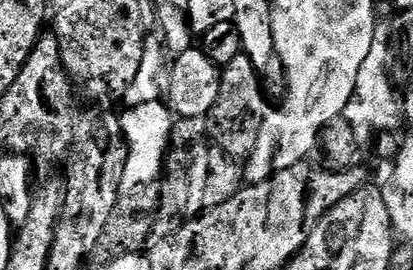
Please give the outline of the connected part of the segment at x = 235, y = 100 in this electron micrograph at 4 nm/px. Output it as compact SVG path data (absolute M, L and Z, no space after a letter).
M241 54L224 66L221 71L221 93L210 113L210 128L217 145L233 158L244 158L251 154L258 142L258 134L264 125L264 88L260 85L261 73L256 71L254 62Z

